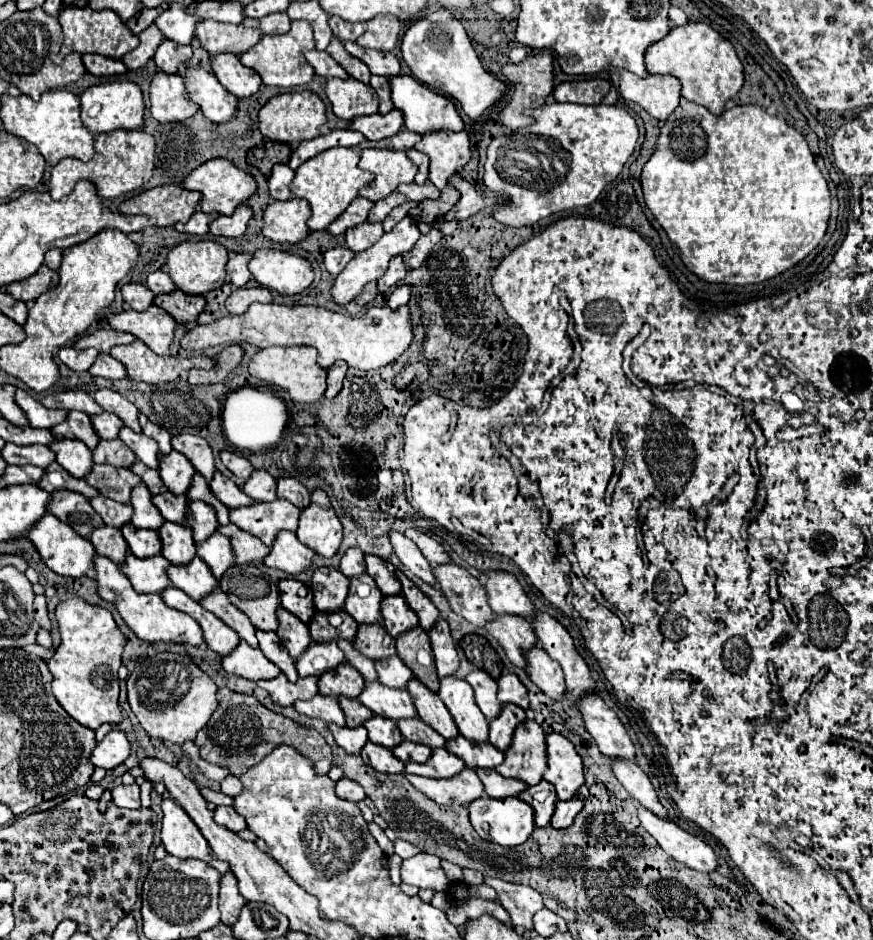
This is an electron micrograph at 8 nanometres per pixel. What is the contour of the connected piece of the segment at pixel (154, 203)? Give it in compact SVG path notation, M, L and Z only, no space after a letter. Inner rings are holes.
M160 185L146 189L140 195L124 201L120 213L124 215L150 215L160 227L184 223L198 209L202 195L178 185Z

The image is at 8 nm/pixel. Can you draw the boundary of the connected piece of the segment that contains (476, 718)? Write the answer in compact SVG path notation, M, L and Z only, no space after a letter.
M456 677L440 679L438 695L448 707L450 715L454 717L462 737L474 743L488 741L488 721L482 715L482 711L478 711L478 705L474 701L474 691L464 679Z

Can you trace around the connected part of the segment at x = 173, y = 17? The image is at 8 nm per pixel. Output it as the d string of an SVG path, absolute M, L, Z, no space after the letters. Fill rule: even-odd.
M174 3L154 23L158 25L158 29L162 29L162 35L166 39L188 45L194 37L194 23L198 21L198 15L190 15L186 11L186 5Z

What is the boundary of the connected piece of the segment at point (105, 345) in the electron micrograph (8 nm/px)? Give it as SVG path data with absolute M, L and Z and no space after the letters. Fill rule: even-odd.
M98 329L94 333L88 333L84 337L80 337L74 347L76 349L88 349L94 347L98 351L110 351L114 345L126 345L132 343L136 337L132 333L120 333L114 329Z

